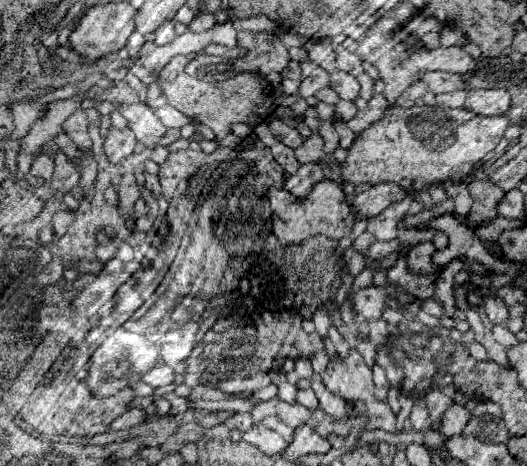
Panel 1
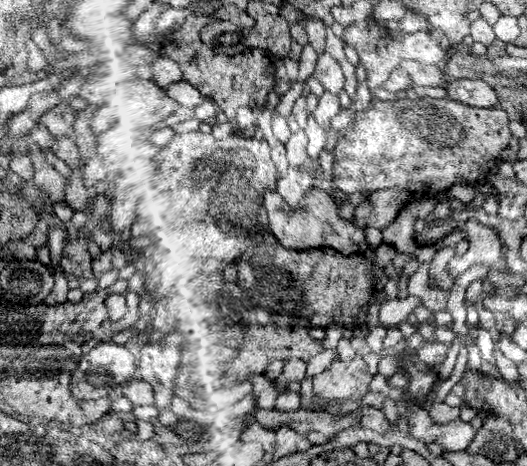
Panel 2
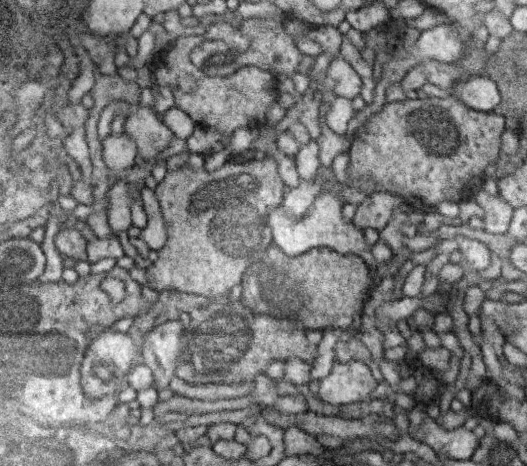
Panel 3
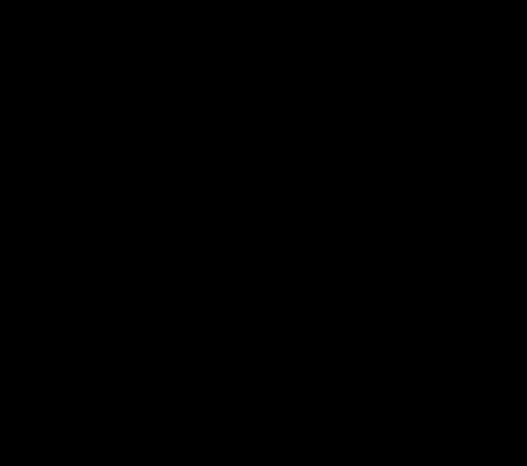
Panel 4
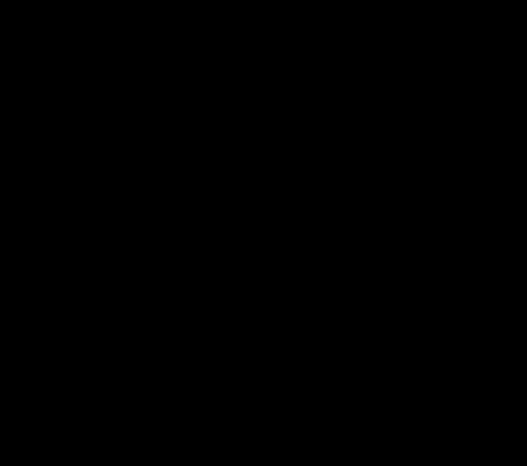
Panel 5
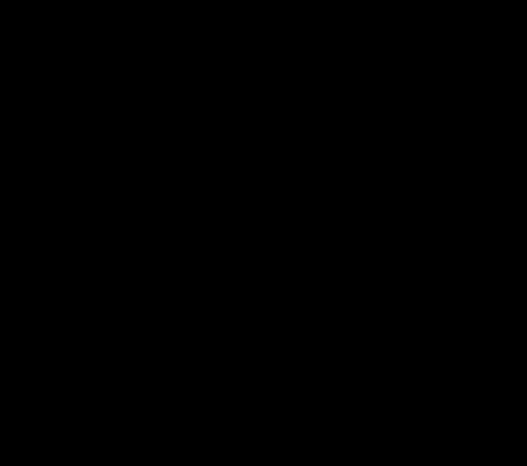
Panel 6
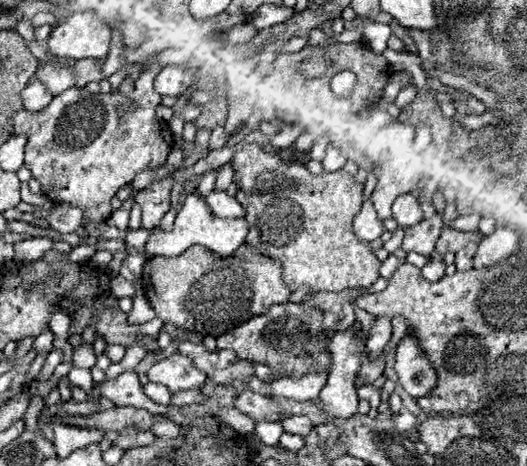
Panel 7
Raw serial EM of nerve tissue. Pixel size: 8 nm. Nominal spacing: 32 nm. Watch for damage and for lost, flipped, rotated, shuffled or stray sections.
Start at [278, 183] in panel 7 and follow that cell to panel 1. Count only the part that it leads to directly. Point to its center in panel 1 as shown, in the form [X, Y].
[220, 208]

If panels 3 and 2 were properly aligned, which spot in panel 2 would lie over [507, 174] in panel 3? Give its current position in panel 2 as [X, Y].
[521, 159]

